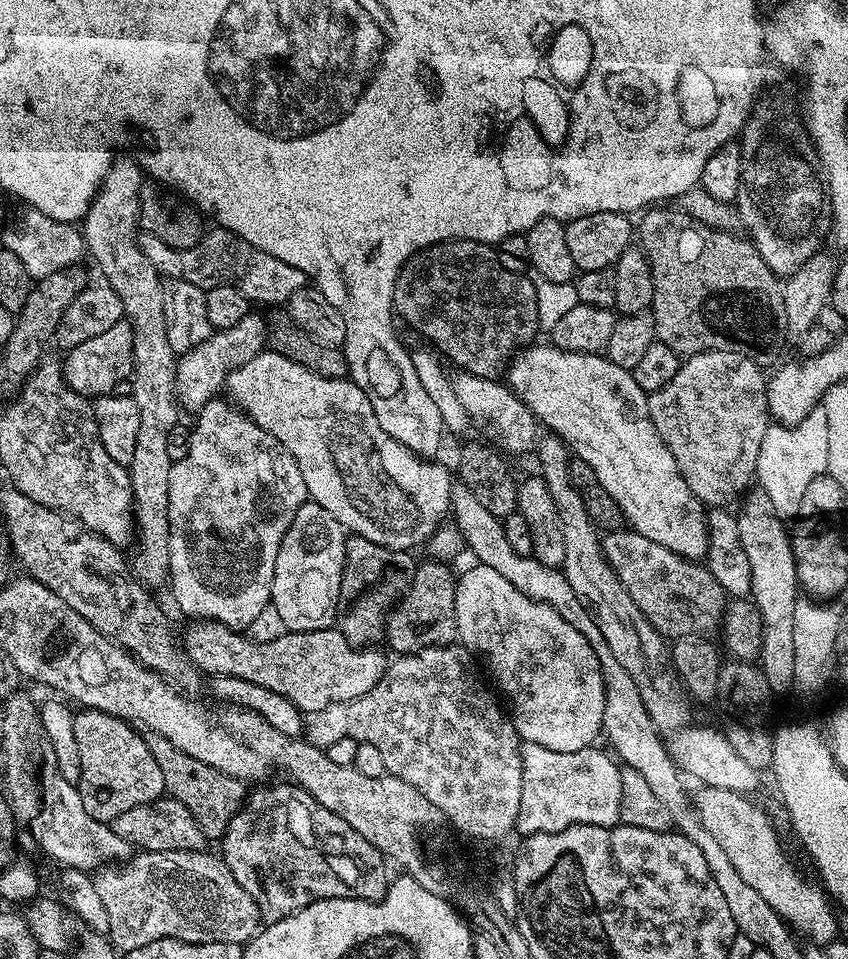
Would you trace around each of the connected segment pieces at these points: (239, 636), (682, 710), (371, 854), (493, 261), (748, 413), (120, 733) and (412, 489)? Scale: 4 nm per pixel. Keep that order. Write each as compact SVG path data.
M196 618L182 636L182 651L192 661L193 668L201 673L208 672L209 677L233 676L246 678L246 682L254 682L254 686L266 686L266 690L274 690L274 694L282 694L282 698L290 698L301 713L322 710L331 703L346 702L366 694L380 678L382 678L386 661L380 650L357 650L346 642L339 627L326 630L310 630L309 632L289 632L282 638L274 638L274 642L253 642L243 631L227 628L218 620Z
M555 434L546 435L548 436L539 437L534 456L540 459L539 475L543 476L546 486L550 486L550 494L554 494L554 506L558 506L558 518L562 518L562 535L566 542L566 558L562 569L564 577L570 582L576 597L592 613L598 630L602 630L602 638L606 638L606 646L610 646L610 654L614 654L614 658L618 658L618 662L626 669L626 674L634 678L634 686L638 686L638 694L642 694L642 702L650 714L652 723L666 734L671 733L675 728L683 728L690 720L688 718L689 701L670 667L670 652L666 647L665 637L661 636L660 631L644 617L642 610L634 606L634 598L630 598L626 586L622 586L618 574L608 561L604 553L601 529L592 521L592 514L588 510L587 502L584 501L583 491L573 483L572 468L570 463L568 464L568 456L570 460L568 445Z
M287 783L264 788L253 796L251 793L224 831L222 859L236 881L258 898L263 911L267 915L269 912L272 918L291 916L319 900L383 900L390 887L389 865L385 856L366 842L354 826L338 818L338 814L326 810L326 806L314 800L309 792L295 783Z
M444 240L441 244L432 244L428 248L422 249L421 252L414 253L402 266L402 270L394 282L392 307L395 315L403 323L405 320L414 331L421 332L429 340L425 341L429 345L434 346L435 351L441 357L447 358L449 361L452 359L460 367L460 370L463 370L467 375L481 376L487 380L495 380L503 377L507 373L514 357L529 347L535 341L532 339L535 338L536 332L539 333L541 331L538 297L536 296L536 284L534 283L533 277L525 273L515 273L511 270L506 270L505 266L502 266L502 263L499 261L499 254L493 245L479 244L473 240Z
M699 352L696 356L687 357L681 363L678 374L674 374L674 378L670 378L670 382L666 382L666 386L662 386L662 390L651 393L648 397L648 416L654 422L662 442L670 450L670 454L674 454L674 462L678 466L682 478L690 486L690 490L700 500L700 503L705 506L713 504L711 506L713 509L723 509L728 506L731 500L739 501L749 491L750 485L753 483L756 467L758 466L758 450L762 450L762 438L766 434L770 423L768 386L765 373L760 372L763 372L761 365L755 364L753 360L737 352Z
M84 708L70 720L74 730L74 738L78 742L78 758L82 758L82 774L80 775L80 797L82 806L86 806L86 814L95 820L111 822L125 810L134 810L134 806L153 804L165 795L162 782L162 770L158 770L158 762L154 762L154 754L148 746L147 739L139 736L137 729L126 720L119 720L97 708Z
M265 350L250 358L246 366L232 372L231 388L235 403L255 424L274 434L280 445L296 459L311 503L330 510L351 535L399 552L416 550L423 540L431 541L437 535L436 527L443 522L444 515L449 515L452 507L453 473L390 438L390 434L378 426L370 398L353 380L319 376L298 366L298 362L290 362L290 358L282 354Z

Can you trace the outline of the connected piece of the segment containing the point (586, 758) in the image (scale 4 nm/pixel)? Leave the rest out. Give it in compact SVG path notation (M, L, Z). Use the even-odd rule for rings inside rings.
M521 743L522 792L515 825L515 831L520 832L521 837L533 836L536 832L566 830L572 824L611 827L619 821L621 765L607 751L599 752L598 749L593 746L563 752L546 750L546 746L537 744Z

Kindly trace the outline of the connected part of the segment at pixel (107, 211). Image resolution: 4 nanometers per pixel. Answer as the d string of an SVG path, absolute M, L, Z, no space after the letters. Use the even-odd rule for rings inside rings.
M115 163L104 177L95 199L88 205L82 221L83 243L100 263L100 272L108 287L122 298L124 319L132 327L132 377L130 395L138 406L138 446L134 446L134 462L130 466L134 516L138 521L141 552L131 557L130 572L145 588L157 590L169 583L170 573L170 522L168 521L168 495L170 470L174 461L166 454L166 438L178 422L176 398L176 361L178 354L170 350L166 338L166 295L162 276L150 258L143 252L138 239L140 222L140 187L146 182L139 164Z

